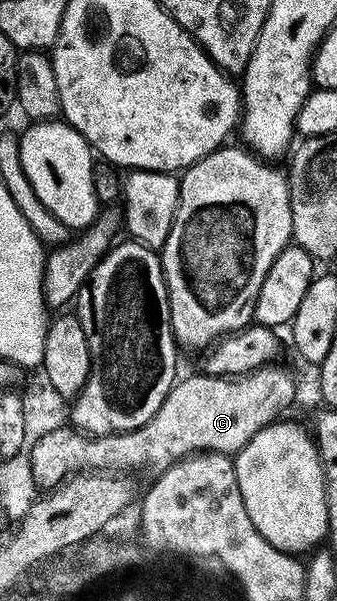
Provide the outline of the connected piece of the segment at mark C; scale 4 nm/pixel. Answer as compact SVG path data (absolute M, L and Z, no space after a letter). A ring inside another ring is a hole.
M263 365L250 371L247 375L239 375L237 377L219 377L217 375L208 375L205 373L197 373L198 375L190 375L187 379L179 378L174 384L174 388L168 393L168 397L164 397L164 401L160 405L160 409L151 417L147 423L140 425L140 429L132 429L125 431L119 435L87 435L73 426L65 425L60 428L53 429L50 433L45 433L44 437L37 441L36 445L28 450L31 459L31 471L35 484L42 489L53 489L59 483L65 482L71 475L77 475L78 472L115 472L130 473L128 471L154 471L153 473L161 473L171 467L173 463L179 463L181 459L185 459L188 455L195 453L205 453L215 451L221 455L237 456L239 451L244 449L244 445L248 445L248 441L252 441L252 437L256 437L256 433L260 433L260 429L269 427L275 422L288 407L294 403L294 379L290 376L290 371L286 367L274 367L278 365Z

